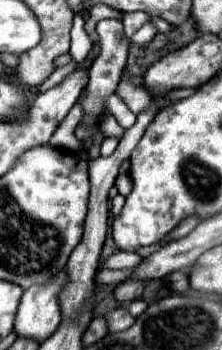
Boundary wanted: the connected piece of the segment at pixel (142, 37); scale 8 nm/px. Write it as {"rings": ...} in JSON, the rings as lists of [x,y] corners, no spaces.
{"rings":[[[146,23],[146,25],[142,25],[142,29],[138,31],[138,33],[134,33],[132,37],[130,37],[130,41],[134,43],[134,45],[146,45],[152,37],[156,35],[156,27],[152,25],[152,23]]]}

